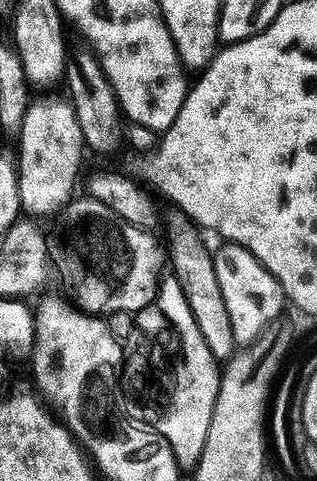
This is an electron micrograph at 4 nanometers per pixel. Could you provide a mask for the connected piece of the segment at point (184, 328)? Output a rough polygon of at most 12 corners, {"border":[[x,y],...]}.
{"border":[[180,279],[154,300],[180,327],[180,390],[161,439],[185,460],[203,452],[222,366],[199,332]]}

